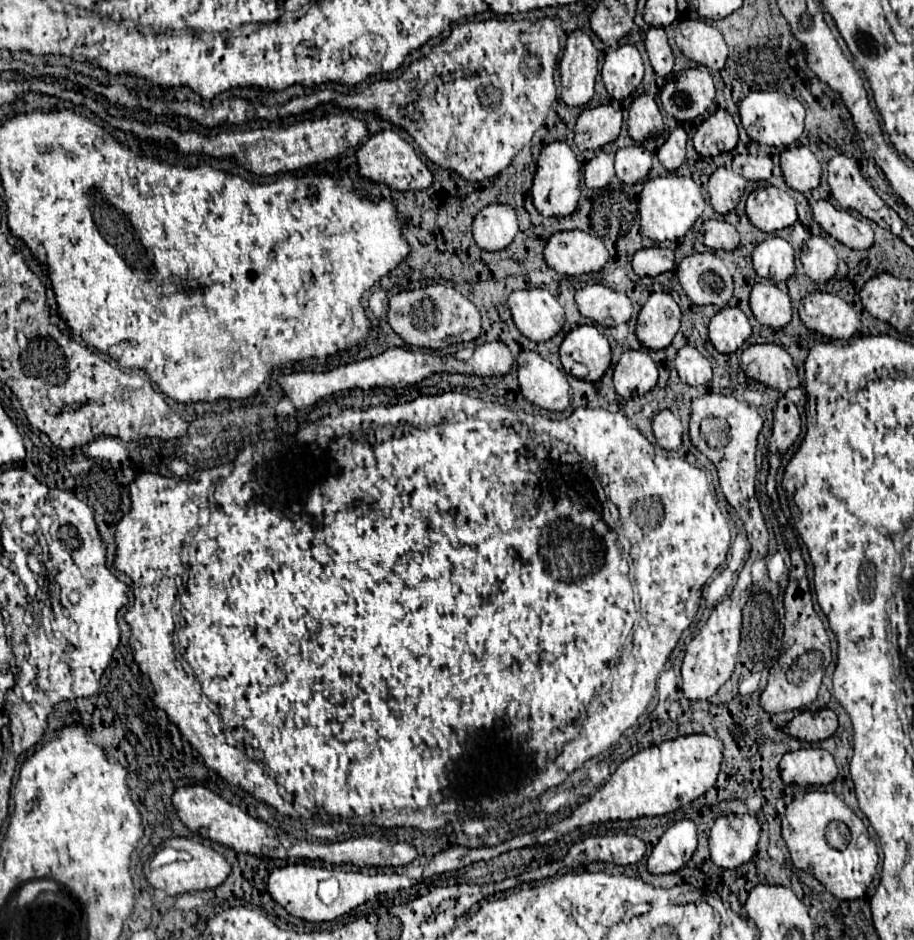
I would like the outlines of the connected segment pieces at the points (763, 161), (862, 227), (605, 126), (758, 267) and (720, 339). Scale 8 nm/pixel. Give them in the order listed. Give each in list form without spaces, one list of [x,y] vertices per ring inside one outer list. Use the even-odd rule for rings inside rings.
[[[738,155],[732,167],[750,181],[768,181],[772,177],[772,159],[766,155]]]
[[[820,199],[812,207],[816,223],[830,233],[836,241],[850,249],[868,249],[874,243],[874,231],[868,221],[852,217],[848,211],[834,207],[830,201]]]
[[[612,105],[588,107],[580,113],[574,127],[574,143],[580,151],[598,149],[614,141],[620,133],[622,111]]]
[[[768,237],[756,245],[752,267],[764,279],[786,281],[794,273],[794,249],[782,237]]]
[[[726,307],[718,311],[708,325],[708,337],[716,351],[734,353],[748,337],[752,335],[752,327],[748,317],[738,307]]]

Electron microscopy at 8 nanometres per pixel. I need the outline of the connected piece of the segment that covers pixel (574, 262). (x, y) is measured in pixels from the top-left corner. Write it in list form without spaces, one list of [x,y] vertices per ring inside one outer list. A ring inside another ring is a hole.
[[[558,231],[544,245],[544,261],[556,273],[584,275],[600,271],[608,261],[608,251],[598,237],[584,231]]]

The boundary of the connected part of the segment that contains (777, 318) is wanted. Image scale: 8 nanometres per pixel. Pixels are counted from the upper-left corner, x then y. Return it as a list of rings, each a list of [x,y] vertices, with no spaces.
[[[772,281],[756,283],[750,293],[750,309],[764,327],[780,329],[792,319],[792,305],[788,293],[778,289]]]

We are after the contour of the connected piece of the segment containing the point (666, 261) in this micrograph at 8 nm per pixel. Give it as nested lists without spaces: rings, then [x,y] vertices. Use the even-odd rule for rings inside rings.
[[[666,247],[640,249],[632,257],[632,267],[634,267],[634,273],[640,277],[660,275],[664,271],[674,269],[674,251],[670,251]]]

